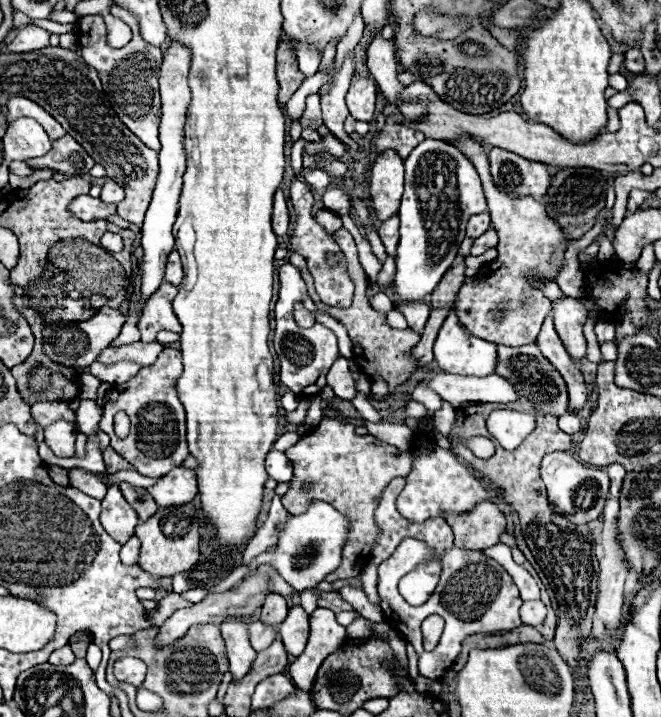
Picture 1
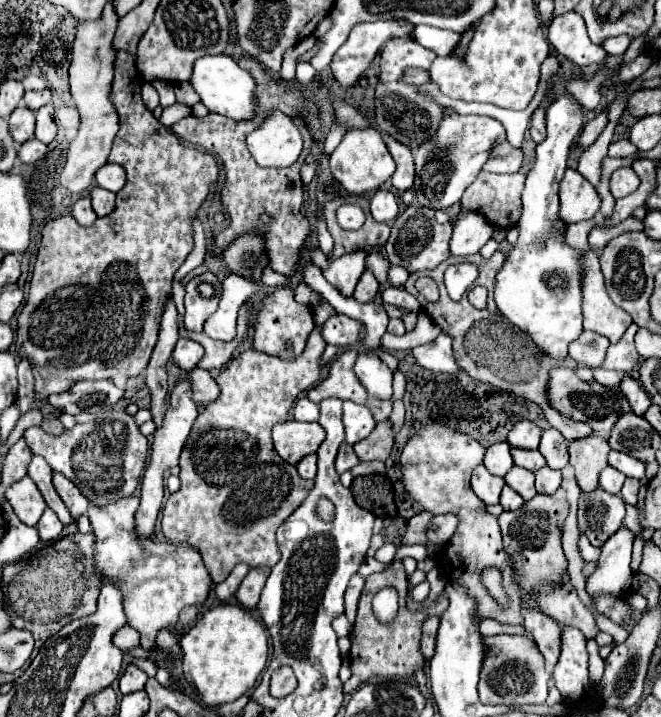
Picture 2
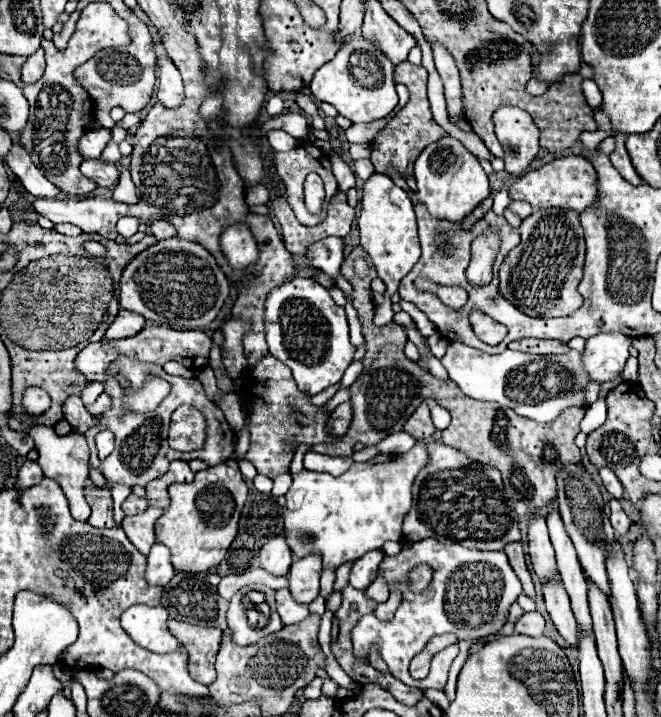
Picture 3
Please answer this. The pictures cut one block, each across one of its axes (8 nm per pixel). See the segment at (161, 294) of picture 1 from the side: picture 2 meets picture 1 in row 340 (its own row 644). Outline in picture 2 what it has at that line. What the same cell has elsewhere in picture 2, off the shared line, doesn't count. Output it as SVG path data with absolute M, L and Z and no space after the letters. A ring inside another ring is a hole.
M132 496L132 498L124 498L124 502L116 502L116 506L90 506L88 508L88 518L92 522L94 528L94 568L96 568L96 576L102 582L114 582L122 594L124 594L124 612L126 612L126 620L128 624L140 632L140 644L144 648L152 648L154 646L154 638L158 634L158 630L168 628L172 630L178 622L178 614L184 606L190 604L200 604L206 600L208 596L208 588L210 588L210 574L204 566L204 560L200 556L200 552L196 550L196 546L188 544L188 542L162 542L156 544L152 538L140 538L136 532L136 510L140 506L140 498Z

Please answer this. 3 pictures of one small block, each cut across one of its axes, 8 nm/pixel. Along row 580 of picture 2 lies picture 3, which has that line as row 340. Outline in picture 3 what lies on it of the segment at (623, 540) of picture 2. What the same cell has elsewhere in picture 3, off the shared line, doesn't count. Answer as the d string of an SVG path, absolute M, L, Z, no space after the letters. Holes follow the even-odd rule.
M598 334L586 340L586 350L582 352L584 370L592 382L608 382L622 374L628 360L628 348L632 338L624 334Z

